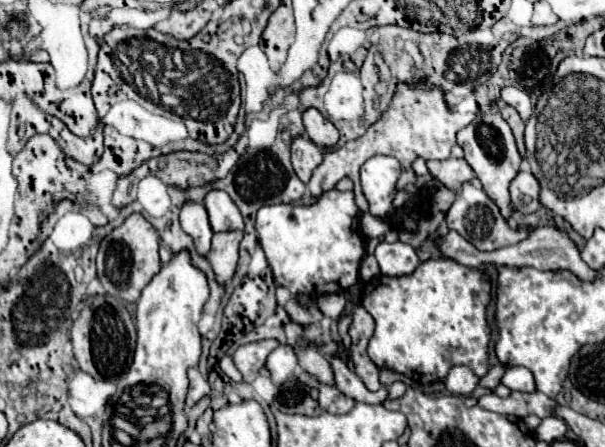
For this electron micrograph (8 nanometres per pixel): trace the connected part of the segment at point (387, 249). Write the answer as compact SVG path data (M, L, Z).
M381 241L375 249L375 257L379 261L381 273L389 277L409 275L421 263L421 259L417 257L417 251L411 245L401 241L395 241L395 243Z

